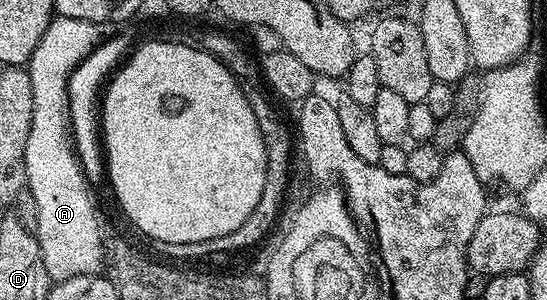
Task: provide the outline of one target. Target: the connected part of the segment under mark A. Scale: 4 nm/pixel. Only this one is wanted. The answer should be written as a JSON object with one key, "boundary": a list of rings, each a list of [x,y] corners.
{"boundary":[[[56,16],[42,34],[42,42],[34,46],[34,54],[28,59],[27,69],[32,87],[32,117],[26,138],[27,191],[34,194],[34,206],[38,206],[38,222],[35,226],[40,246],[46,240],[66,240],[48,248],[42,258],[53,281],[88,276],[88,264],[96,264],[96,224],[92,210],[97,201],[92,198],[90,181],[80,167],[80,157],[72,139],[72,119],[68,109],[68,79],[70,74],[95,48],[102,43],[101,25],[86,22],[82,18]]]}

